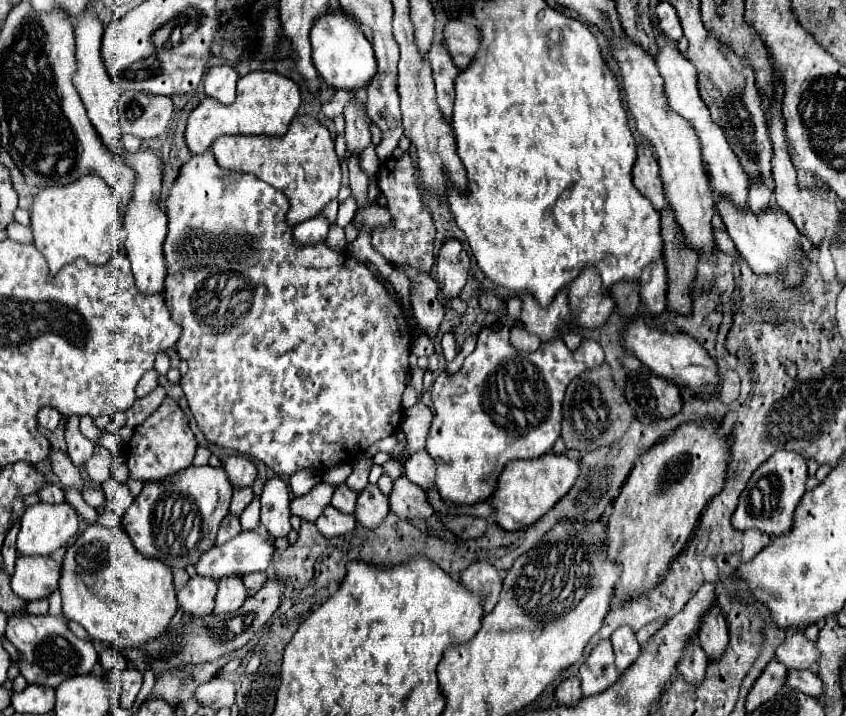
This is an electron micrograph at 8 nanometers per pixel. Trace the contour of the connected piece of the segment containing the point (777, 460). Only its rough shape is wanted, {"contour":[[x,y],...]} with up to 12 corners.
{"contour":[[776,451],[750,477],[732,525],[788,533],[806,459]]}

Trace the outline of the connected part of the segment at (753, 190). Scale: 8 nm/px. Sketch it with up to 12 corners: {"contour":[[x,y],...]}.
{"contour":[[750,185],[750,207],[760,213],[772,203],[766,185]]}

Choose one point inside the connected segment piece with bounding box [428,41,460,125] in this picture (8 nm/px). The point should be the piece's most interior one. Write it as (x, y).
(445, 72)

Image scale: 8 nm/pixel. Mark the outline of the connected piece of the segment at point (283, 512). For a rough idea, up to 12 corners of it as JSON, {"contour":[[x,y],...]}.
{"contour":[[280,477],[266,481],[260,523],[288,537],[290,491]]}

